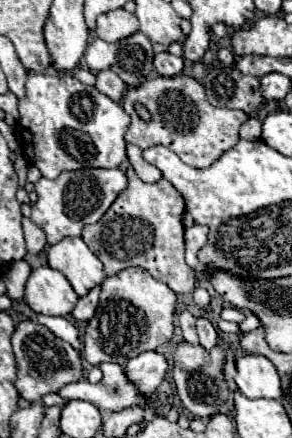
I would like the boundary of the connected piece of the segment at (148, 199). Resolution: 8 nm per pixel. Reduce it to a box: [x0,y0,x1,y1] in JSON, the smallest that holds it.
[81,166,195,292]

